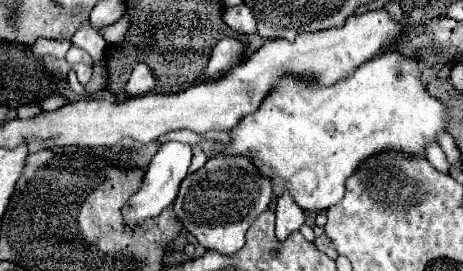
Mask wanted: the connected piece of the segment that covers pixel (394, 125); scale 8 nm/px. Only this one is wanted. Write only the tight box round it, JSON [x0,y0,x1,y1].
[214,52,446,212]

